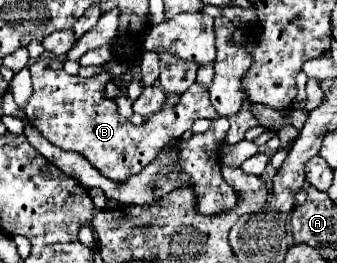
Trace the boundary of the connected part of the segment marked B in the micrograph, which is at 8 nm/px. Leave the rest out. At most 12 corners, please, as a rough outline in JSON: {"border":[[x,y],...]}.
{"border":[[30,66],[28,122],[118,182],[194,120],[218,116],[194,84],[142,126],[106,98],[106,72]]}

